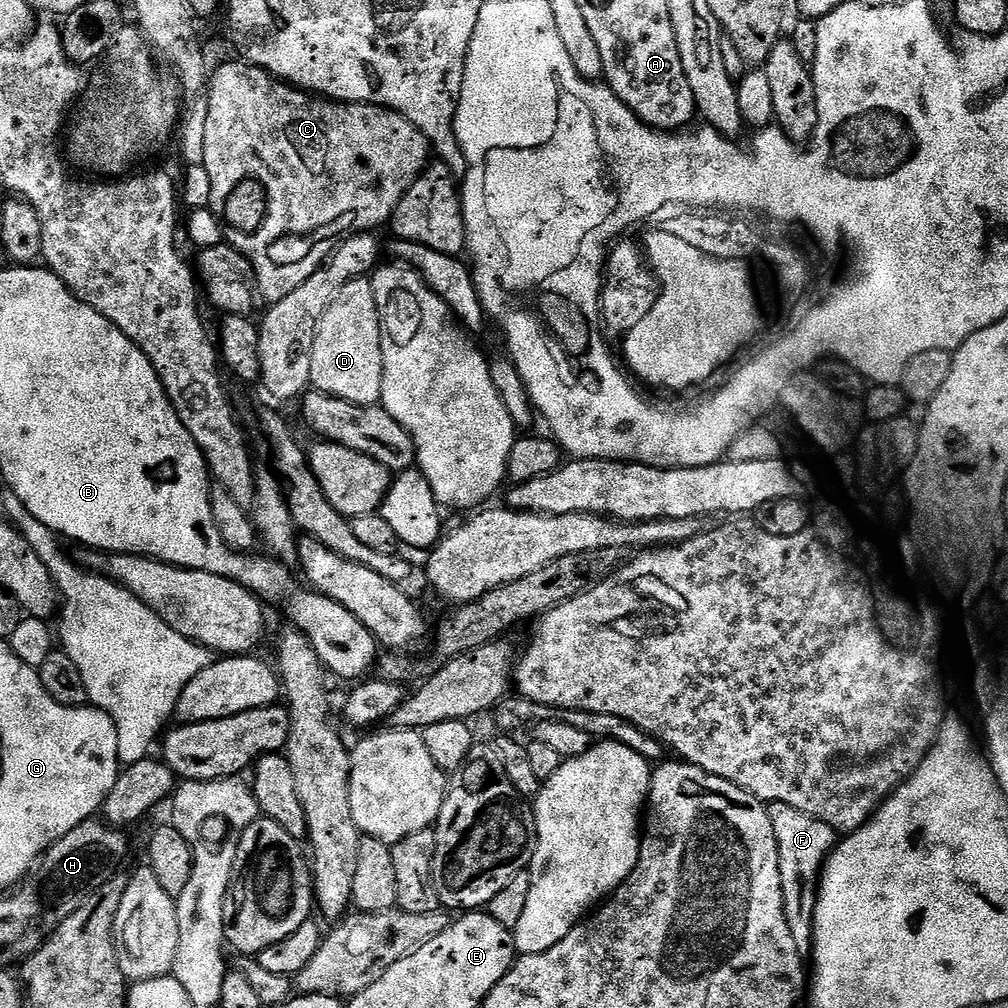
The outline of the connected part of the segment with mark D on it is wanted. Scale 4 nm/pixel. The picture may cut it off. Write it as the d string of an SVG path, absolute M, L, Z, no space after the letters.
M351 280L342 286L334 302L330 302L326 314L318 317L310 358L311 387L351 404L380 404L383 377L380 315L374 302L372 281Z

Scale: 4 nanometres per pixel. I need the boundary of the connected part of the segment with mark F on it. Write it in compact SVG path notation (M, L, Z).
M768 804L767 809L770 814L770 826L774 826L774 838L778 842L786 918L794 934L794 942L800 947L801 953L808 954L812 950L816 900L820 896L820 877L833 848L838 843L838 833L826 826L826 822L810 814L802 814L802 810L794 810L794 806Z

